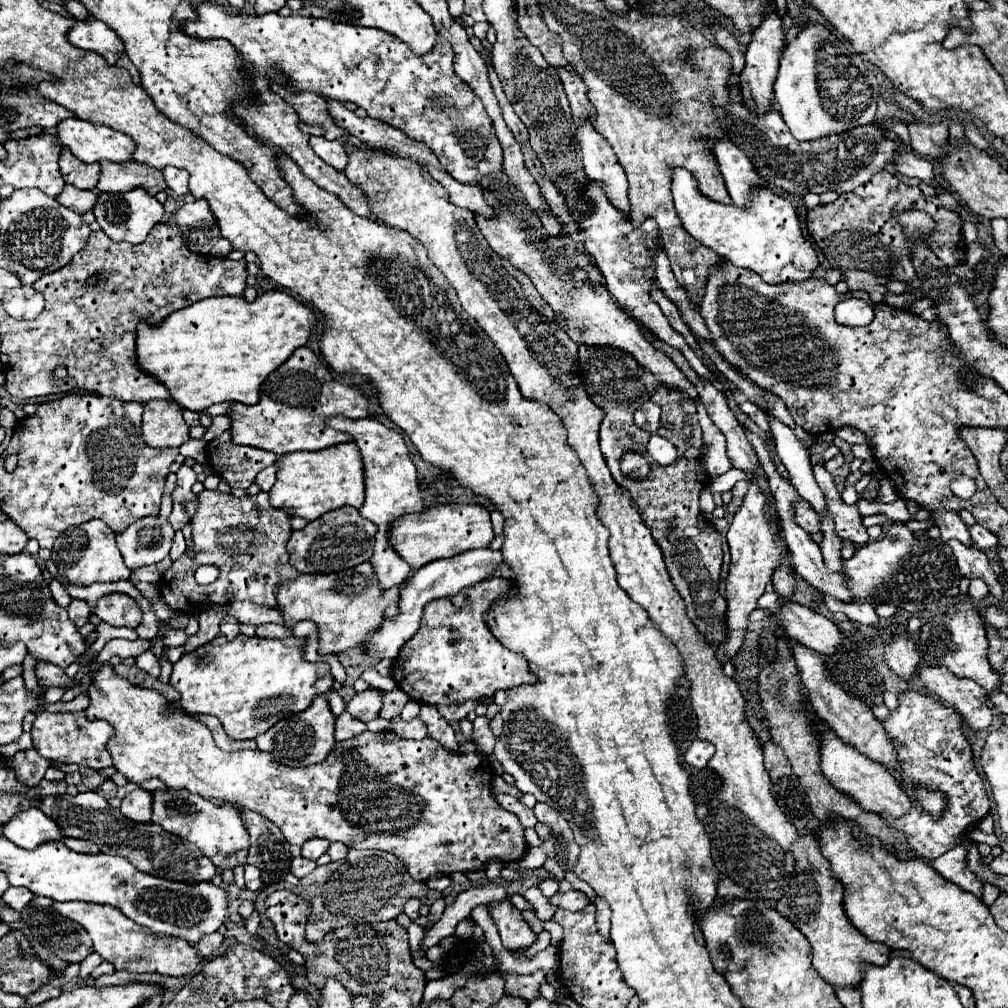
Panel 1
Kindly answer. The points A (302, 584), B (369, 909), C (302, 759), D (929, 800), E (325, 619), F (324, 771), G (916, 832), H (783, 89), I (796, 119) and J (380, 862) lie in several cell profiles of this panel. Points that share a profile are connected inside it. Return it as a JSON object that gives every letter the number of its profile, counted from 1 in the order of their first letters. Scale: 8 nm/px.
{"A":1,"B":2,"C":3,"D":4,"E":1,"F":5,"G":6,"H":7,"I":7,"J":2}

